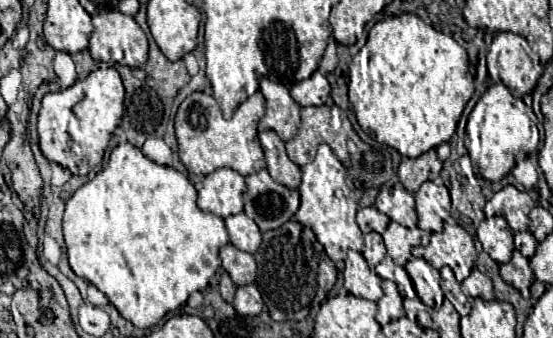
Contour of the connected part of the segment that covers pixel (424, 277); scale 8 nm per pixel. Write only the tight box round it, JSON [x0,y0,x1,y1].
[405,258,441,287]

